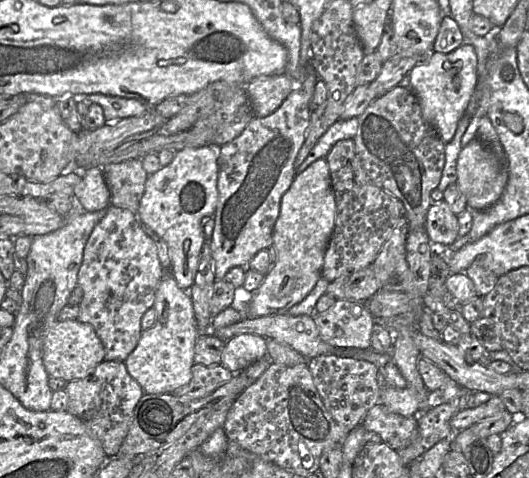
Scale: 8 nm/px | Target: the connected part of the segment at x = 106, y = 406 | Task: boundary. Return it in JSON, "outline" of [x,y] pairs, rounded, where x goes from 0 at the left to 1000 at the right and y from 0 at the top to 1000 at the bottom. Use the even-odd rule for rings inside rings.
{"outline":[[[193,755],[163,789],[127,799],[127,860],[149,874],[189,923],[200,952],[216,956],[231,931],[251,860],[272,824],[268,810],[240,776],[234,757]]]}

